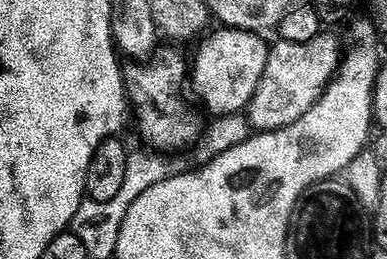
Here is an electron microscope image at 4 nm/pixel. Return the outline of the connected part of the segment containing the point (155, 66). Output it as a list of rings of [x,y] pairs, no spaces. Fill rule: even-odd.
[[[160,50],[154,57],[146,61],[136,62],[135,67],[123,67],[123,82],[127,89],[130,110],[135,115],[135,123],[139,126],[139,135],[148,143],[155,153],[171,153],[167,151],[183,151],[186,147],[194,148],[200,142],[205,131],[205,123],[191,112],[189,104],[183,100],[179,92],[179,70],[183,67],[183,59],[175,51]]]

